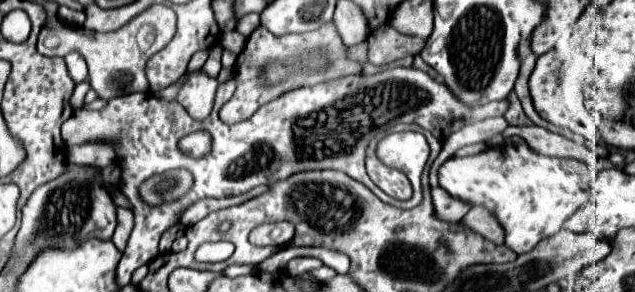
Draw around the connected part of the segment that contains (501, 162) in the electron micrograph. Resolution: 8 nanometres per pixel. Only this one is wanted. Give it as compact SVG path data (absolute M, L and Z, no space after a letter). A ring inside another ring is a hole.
M503 144L497 148L487 148L481 154L465 158L449 158L439 168L439 186L447 190L453 198L467 202L469 206L487 208L505 230L505 246L517 254L525 254L537 246L539 240L553 236L561 224L575 214L581 206L589 202L591 166L575 158L555 158L531 150L529 144Z

